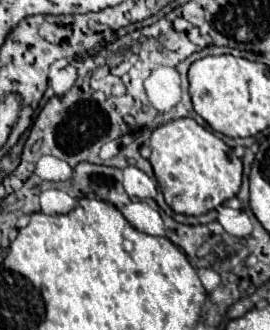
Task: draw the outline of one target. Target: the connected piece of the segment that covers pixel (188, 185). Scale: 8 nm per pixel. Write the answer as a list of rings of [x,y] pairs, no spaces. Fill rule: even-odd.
[[[178,118],[170,120],[166,124],[160,124],[152,136],[150,136],[150,164],[154,168],[154,176],[160,184],[160,190],[166,198],[166,204],[180,214],[190,214],[190,216],[200,216],[206,214],[208,210],[214,210],[222,202],[230,200],[232,196],[238,194],[240,184],[242,184],[242,160],[234,154],[232,148],[226,146],[222,138],[218,138],[214,132],[202,128],[196,120],[192,118]]]

